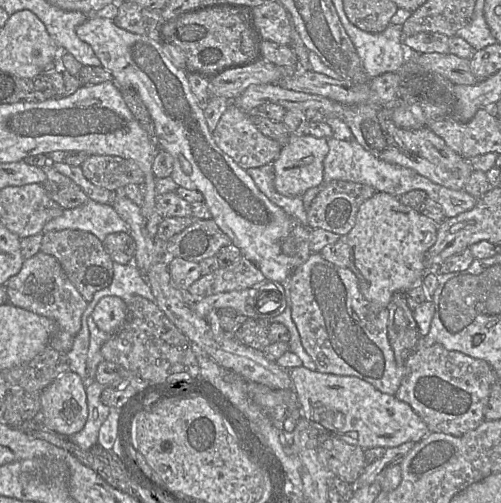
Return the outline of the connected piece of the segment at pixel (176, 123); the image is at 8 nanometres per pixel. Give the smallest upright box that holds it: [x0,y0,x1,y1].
[76,17,311,282]

